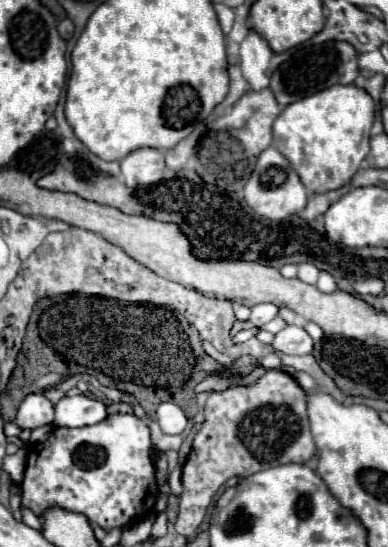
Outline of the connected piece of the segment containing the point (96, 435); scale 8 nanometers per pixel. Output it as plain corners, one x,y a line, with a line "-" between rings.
110,414
106,420
84,428
54,428
50,438
42,444
34,444
28,450
28,462
24,470
24,494
22,508
30,508
36,516
44,508
64,508
68,512
84,514
90,524
114,530
126,528
130,522
144,518
156,504
156,478
154,478
154,444
150,428
136,414

